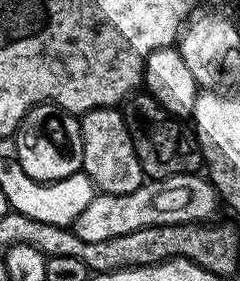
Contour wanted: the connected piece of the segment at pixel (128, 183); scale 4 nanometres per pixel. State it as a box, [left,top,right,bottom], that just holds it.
[79,107,146,194]

